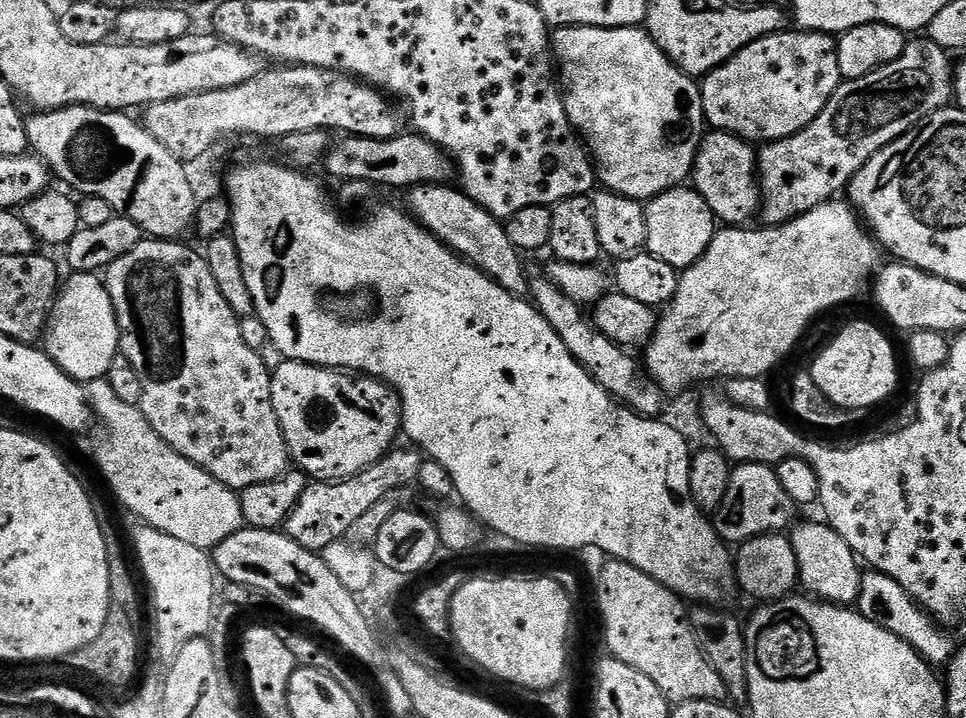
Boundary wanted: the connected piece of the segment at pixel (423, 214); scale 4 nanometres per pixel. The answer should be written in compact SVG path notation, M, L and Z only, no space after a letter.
M444 182L415 185L407 193L409 211L425 229L434 233L448 248L463 256L480 272L498 281L507 292L529 297L529 277L522 270L521 253L506 234L503 221L478 206L461 189L452 186Z

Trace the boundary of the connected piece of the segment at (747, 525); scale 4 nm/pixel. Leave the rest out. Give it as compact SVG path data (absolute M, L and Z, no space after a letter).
M736 464L728 477L724 501L714 513L714 527L721 540L739 546L755 536L780 534L791 529L797 519L796 512L798 506L790 494L782 490L775 467L767 464Z

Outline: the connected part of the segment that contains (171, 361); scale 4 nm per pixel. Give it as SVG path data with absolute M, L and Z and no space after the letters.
M155 238L141 239L130 254L114 261L106 270L106 283L108 293L112 299L112 305L116 311L116 321L120 327L120 352L126 358L130 358L130 366L138 370L138 378L142 382L142 398L139 402L140 413L150 422L150 426L162 439L182 458L194 462L206 474L218 478L226 487L239 490L246 486L258 486L262 482L276 480L284 475L290 468L290 453L288 443L282 434L282 426L278 422L278 414L274 414L274 402L272 401L272 374L270 364L267 364L261 353L250 350L246 341L242 339L242 333L238 331L240 317L230 310L230 302L222 298L222 290L218 290L218 282L214 282L214 274L210 274L210 266L204 261L203 255L176 240L158 240Z

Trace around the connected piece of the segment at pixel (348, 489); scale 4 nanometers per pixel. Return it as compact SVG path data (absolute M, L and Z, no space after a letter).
M415 446L407 447L397 447L389 451L387 456L366 466L366 470L354 474L348 480L309 483L298 498L294 510L290 510L287 520L284 521L283 531L294 542L298 542L298 546L317 554L324 553L326 546L330 546L335 540L345 539L350 526L353 526L354 522L375 503L398 493L396 491L406 487L407 484L417 483L422 453Z

